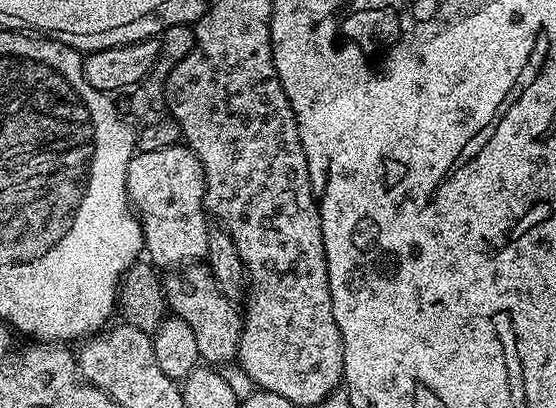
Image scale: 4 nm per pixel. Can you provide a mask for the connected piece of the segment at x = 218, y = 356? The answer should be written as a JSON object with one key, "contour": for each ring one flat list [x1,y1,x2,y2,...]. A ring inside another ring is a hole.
{"contour":[[189,264,173,269,169,278,163,279,164,301,175,317,186,320,198,343,201,359,208,364,229,364,237,361,236,353,240,333,244,327,242,314,235,310,233,299,227,298,218,288,211,270,204,264],[220,362,220,363,216,363]]}

